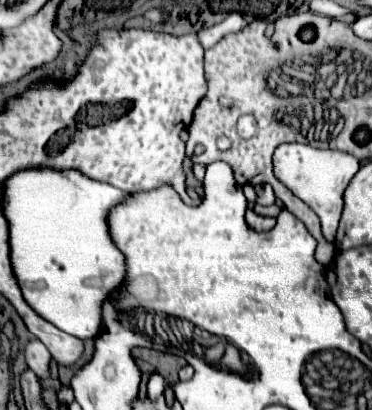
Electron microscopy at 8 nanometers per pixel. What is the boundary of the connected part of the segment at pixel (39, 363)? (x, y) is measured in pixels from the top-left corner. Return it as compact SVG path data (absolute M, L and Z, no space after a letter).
M32 339L28 341L28 345L24 347L24 357L26 357L26 363L28 367L38 375L38 377L48 377L48 363L50 363L50 353L46 351L46 347L38 341L38 339Z

